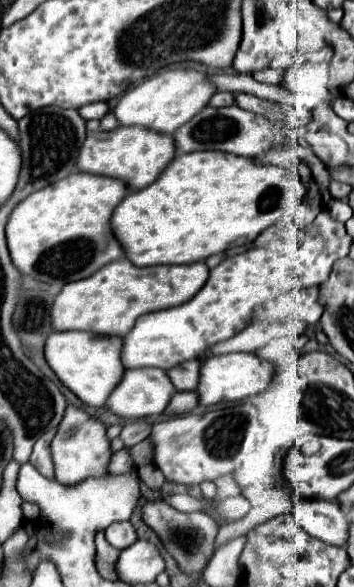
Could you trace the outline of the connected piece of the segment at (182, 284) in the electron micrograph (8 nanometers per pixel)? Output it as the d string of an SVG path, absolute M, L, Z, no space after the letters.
M126 258L114 260L100 268L90 278L70 282L54 298L50 308L50 322L54 332L82 330L100 336L126 336L136 318L148 312L180 306L192 300L208 280L208 266L204 262L184 266L146 266L138 268Z

